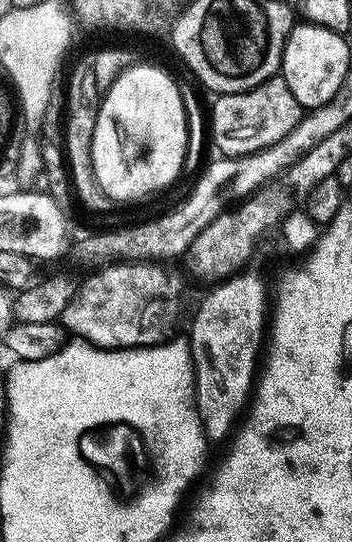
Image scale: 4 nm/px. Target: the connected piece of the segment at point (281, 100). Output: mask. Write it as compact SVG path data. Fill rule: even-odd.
M275 75L252 87L243 93L224 93L213 98L214 106L210 109L210 133L214 136L214 145L219 154L227 157L245 157L248 153L255 153L261 149L277 146L286 136L294 133L296 123L304 116L300 103L296 103L296 95L288 87L288 83L281 75Z

